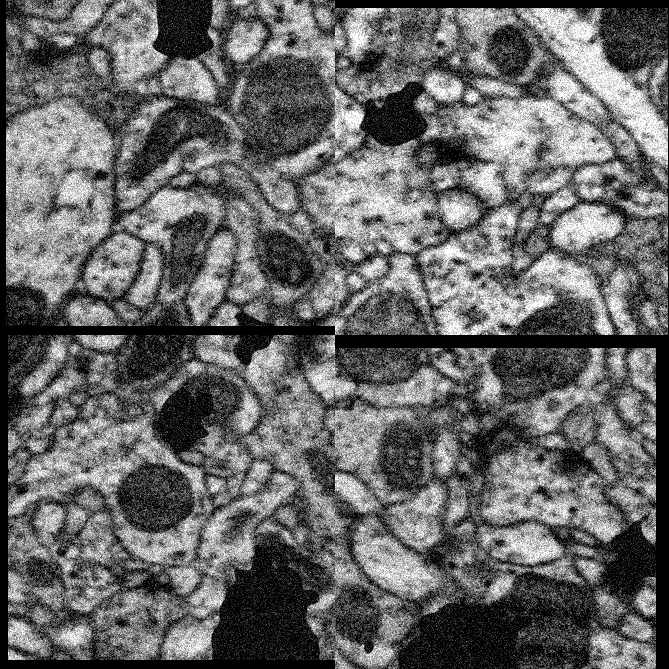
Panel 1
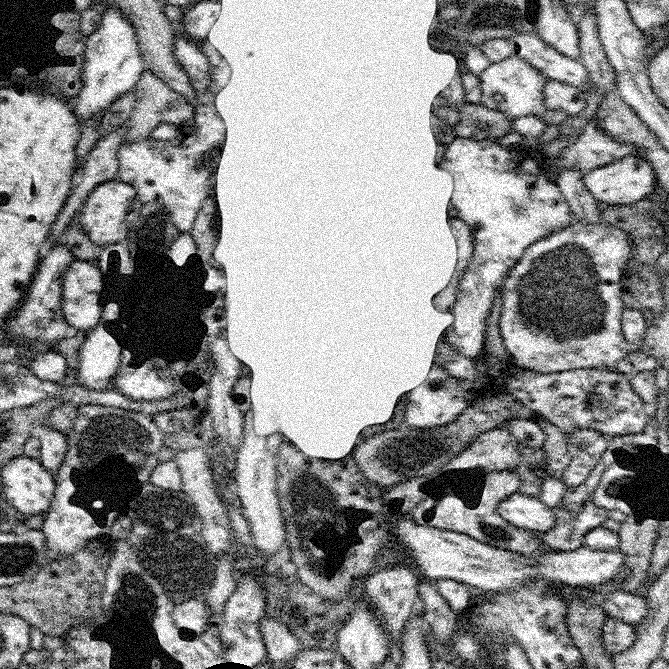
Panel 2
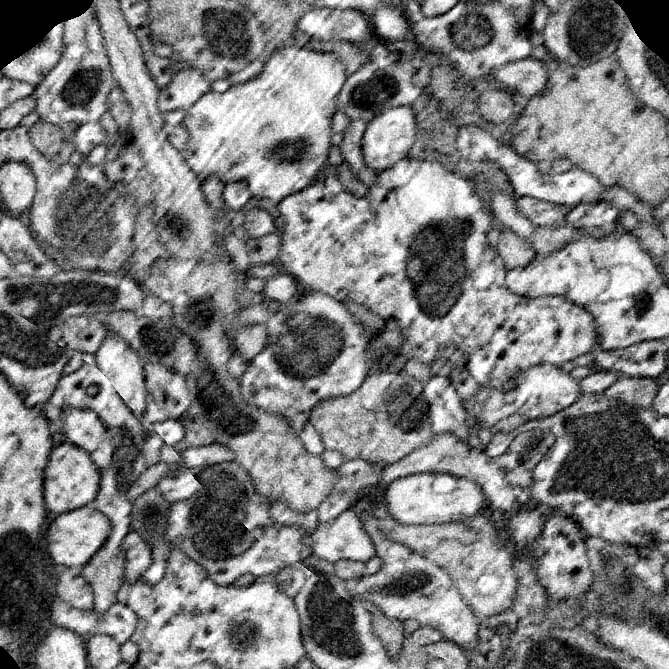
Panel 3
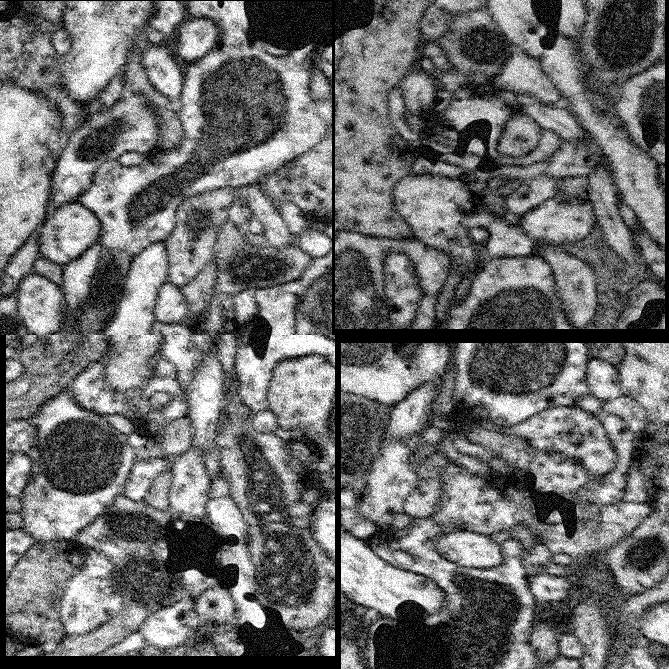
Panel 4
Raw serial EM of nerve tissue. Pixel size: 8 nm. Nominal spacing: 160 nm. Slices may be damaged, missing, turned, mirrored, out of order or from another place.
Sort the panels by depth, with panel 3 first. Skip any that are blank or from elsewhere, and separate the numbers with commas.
3, 1, 4, 2

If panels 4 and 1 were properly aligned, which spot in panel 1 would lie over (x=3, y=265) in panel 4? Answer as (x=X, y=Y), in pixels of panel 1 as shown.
(x=64, y=302)

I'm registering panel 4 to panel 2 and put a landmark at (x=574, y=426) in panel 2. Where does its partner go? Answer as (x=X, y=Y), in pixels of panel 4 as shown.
(x=542, y=471)

